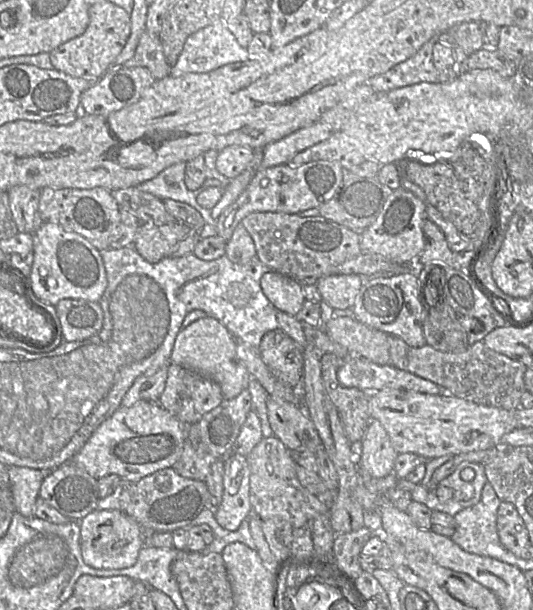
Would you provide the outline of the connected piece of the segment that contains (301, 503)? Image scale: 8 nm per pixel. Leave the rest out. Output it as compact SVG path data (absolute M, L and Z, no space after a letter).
M263 437L246 458L250 468L252 515L258 515L262 521L284 519L293 527L300 528L318 515L329 514L331 507L327 507L300 483L291 452L278 438Z

